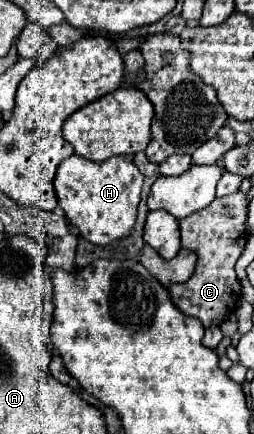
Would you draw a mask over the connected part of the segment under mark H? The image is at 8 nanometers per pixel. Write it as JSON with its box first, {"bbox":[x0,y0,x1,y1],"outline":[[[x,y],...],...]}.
{"bbox":[54,154,142,246],"outline":[[[72,154],[58,166],[54,190],[60,208],[64,210],[70,224],[80,230],[80,236],[92,244],[104,246],[130,234],[136,222],[142,182],[142,172],[124,156],[112,156],[104,162],[90,162],[78,154]]]}

